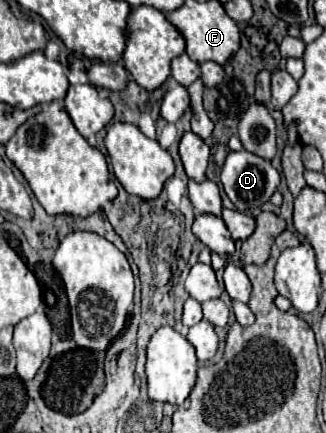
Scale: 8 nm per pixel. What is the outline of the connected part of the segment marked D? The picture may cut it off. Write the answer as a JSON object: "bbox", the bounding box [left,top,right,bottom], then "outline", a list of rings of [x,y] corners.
{"bbox":[221,152,279,212],"outline":[[[229,152],[221,170],[225,194],[239,212],[257,210],[269,202],[279,186],[279,172],[271,162],[247,152]]]}

